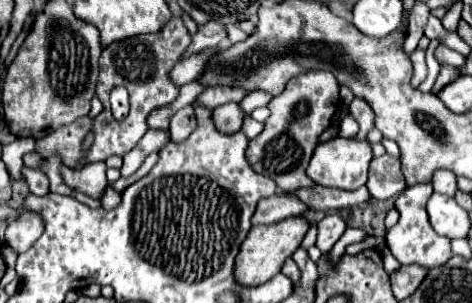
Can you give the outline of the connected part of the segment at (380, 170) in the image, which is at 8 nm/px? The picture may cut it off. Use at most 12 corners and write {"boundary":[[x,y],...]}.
{"boundary":[[384,153],[370,161],[368,191],[376,199],[406,189],[400,161]]}

